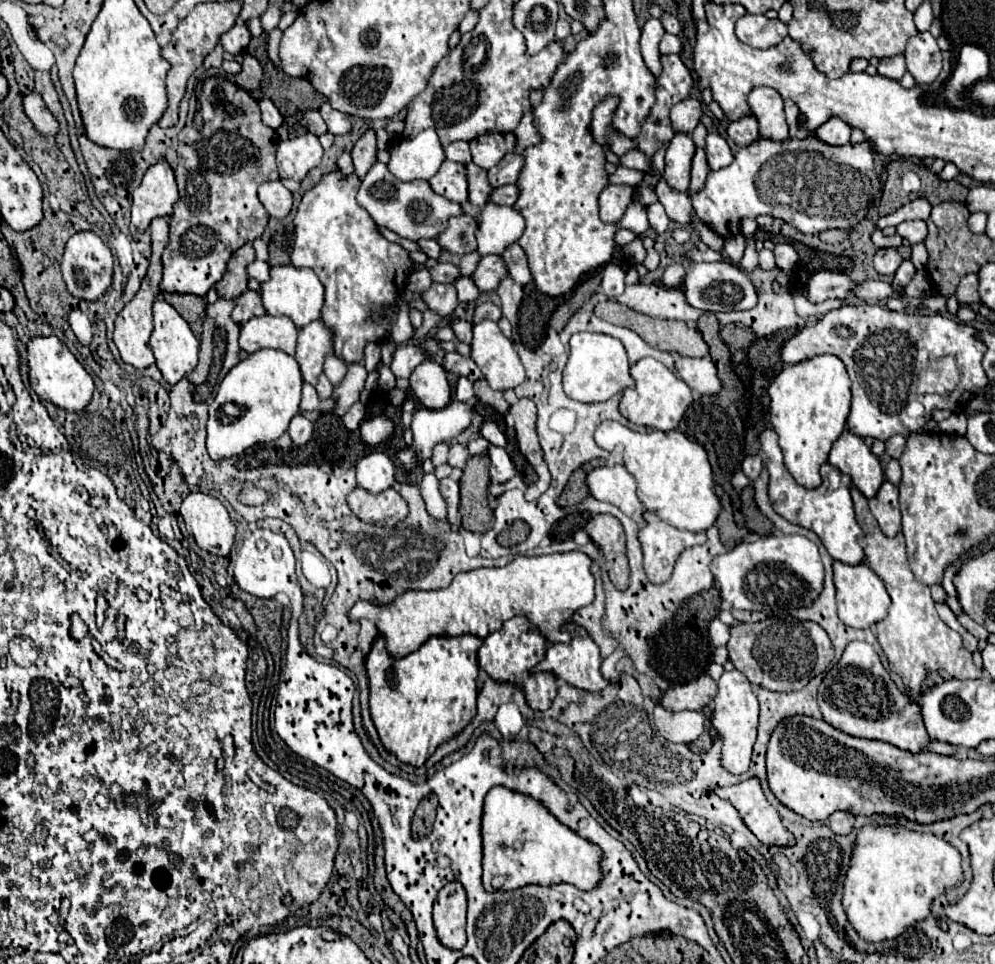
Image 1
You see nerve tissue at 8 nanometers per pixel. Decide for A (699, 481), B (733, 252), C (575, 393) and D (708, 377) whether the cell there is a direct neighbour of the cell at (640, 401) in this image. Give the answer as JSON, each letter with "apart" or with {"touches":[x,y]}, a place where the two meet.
{"A":{"touches":[661,430]},"B":"apart","C":{"touches":[631,377]},"D":{"touches":[684,382]}}

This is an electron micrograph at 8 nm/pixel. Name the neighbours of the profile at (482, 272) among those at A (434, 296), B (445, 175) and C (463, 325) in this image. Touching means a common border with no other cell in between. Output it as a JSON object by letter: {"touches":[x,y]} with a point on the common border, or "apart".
{"A":"apart","B":"apart","C":"apart"}

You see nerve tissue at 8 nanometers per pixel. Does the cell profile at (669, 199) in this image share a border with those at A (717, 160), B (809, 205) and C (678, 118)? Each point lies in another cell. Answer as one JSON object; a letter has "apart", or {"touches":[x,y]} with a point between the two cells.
{"A":"apart","B":{"touches":[691,203]},"C":"apart"}

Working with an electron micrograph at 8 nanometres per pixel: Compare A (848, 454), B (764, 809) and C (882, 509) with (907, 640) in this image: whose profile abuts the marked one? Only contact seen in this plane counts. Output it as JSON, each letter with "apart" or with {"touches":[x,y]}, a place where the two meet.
{"A":{"touches":[860,491]},"B":"apart","C":{"touches":[878,523]}}

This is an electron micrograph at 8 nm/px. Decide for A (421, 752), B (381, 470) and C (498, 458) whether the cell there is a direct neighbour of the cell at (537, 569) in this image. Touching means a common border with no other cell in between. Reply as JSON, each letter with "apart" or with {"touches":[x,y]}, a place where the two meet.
{"A":{"touches":[424,642]},"B":"apart","C":"apart"}

